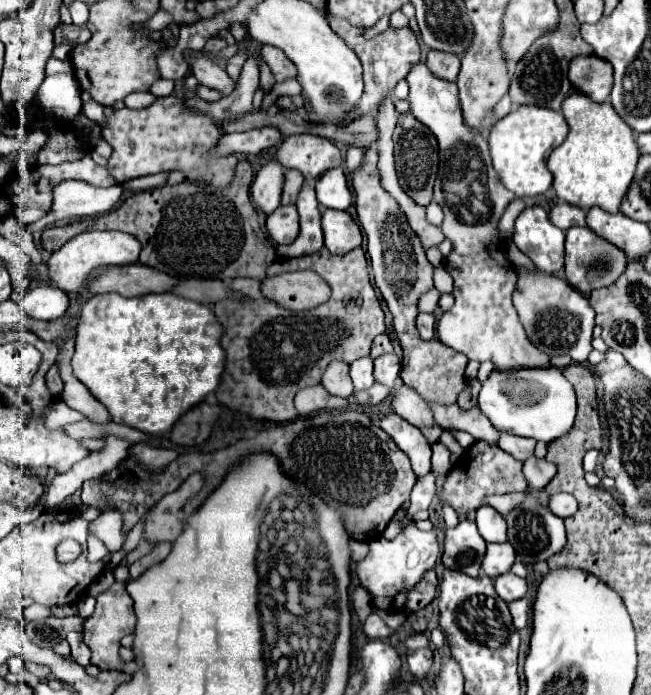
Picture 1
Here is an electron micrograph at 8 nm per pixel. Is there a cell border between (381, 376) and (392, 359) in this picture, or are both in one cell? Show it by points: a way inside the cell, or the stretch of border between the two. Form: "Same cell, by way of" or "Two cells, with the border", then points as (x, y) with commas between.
Same cell, by way of (385, 367)

